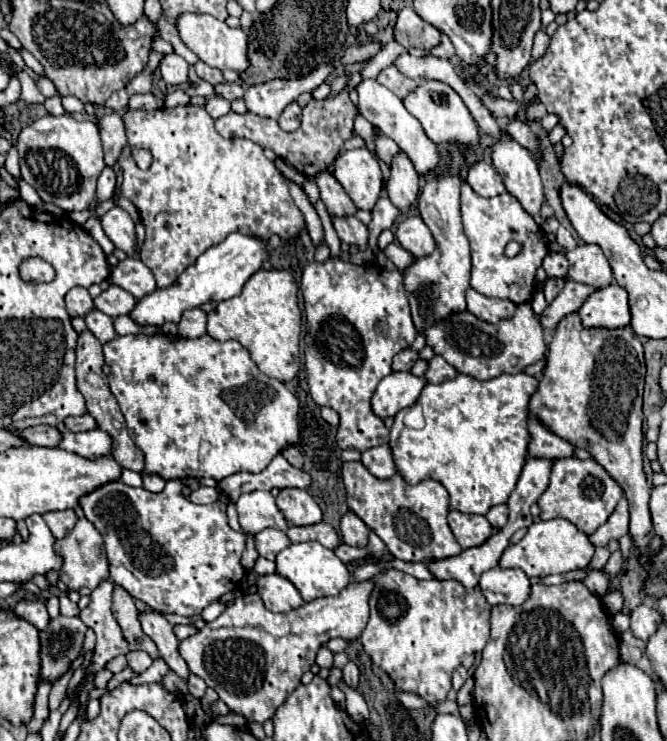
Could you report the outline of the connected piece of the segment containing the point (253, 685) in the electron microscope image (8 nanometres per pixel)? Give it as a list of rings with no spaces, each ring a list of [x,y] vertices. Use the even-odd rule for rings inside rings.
[[[372,580],[364,582],[350,582],[338,596],[334,598],[316,598],[312,602],[302,604],[298,610],[286,612],[286,614],[274,614],[264,608],[262,598],[258,594],[244,594],[236,598],[232,604],[226,606],[226,610],[212,622],[206,622],[202,630],[198,630],[194,636],[180,642],[180,654],[186,660],[192,674],[200,676],[210,688],[214,688],[220,696],[220,700],[238,714],[244,714],[248,722],[260,722],[264,724],[268,718],[274,716],[276,708],[284,704],[284,700],[300,686],[300,678],[306,672],[306,658],[308,658],[308,670],[314,664],[318,648],[328,642],[330,638],[344,638],[344,640],[356,640],[362,634],[362,628],[366,628],[368,620],[368,600],[374,590]]]

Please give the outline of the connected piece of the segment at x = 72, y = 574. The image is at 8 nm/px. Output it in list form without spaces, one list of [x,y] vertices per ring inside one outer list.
[[[84,516],[78,518],[74,530],[66,538],[54,542],[54,550],[58,552],[58,556],[62,556],[60,580],[68,588],[72,588],[72,590],[80,590],[80,588],[94,590],[102,580],[110,580],[110,576],[108,576],[108,560],[106,560],[106,552],[104,552],[102,534]]]

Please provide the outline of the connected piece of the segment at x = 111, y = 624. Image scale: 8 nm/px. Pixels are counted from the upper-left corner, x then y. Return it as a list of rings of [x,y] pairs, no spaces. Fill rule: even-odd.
[[[102,582],[92,592],[92,602],[80,612],[80,620],[90,626],[96,636],[96,648],[90,664],[84,668],[84,680],[80,682],[80,688],[86,684],[86,680],[92,680],[96,672],[104,670],[110,660],[114,660],[120,654],[128,654],[126,638],[122,636],[122,628],[118,628],[116,618],[112,616],[112,582]]]

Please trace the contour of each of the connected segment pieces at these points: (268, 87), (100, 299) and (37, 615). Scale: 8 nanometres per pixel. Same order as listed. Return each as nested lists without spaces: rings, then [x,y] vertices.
[[[322,64],[312,74],[298,80],[270,80],[264,84],[248,86],[244,92],[246,108],[258,116],[278,118],[290,102],[294,102],[302,92],[312,92],[326,80],[330,72],[332,66]]]
[[[110,284],[108,290],[104,290],[100,296],[94,298],[94,306],[112,318],[130,314],[134,304],[136,304],[136,298],[116,284]]]
[[[30,598],[30,600],[20,600],[14,608],[14,614],[30,624],[34,624],[38,630],[46,628],[46,624],[50,622],[48,618],[48,612],[46,612],[46,604],[44,600],[40,598]]]

